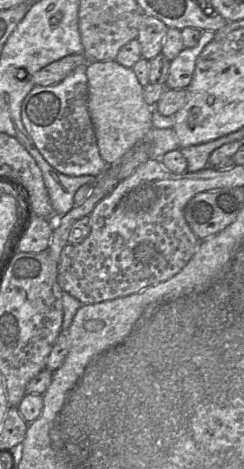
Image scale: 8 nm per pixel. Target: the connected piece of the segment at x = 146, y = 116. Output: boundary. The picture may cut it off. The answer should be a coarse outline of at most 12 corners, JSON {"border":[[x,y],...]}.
{"border":[[89,62],[88,110],[110,165],[146,138],[153,107],[132,68]]}

